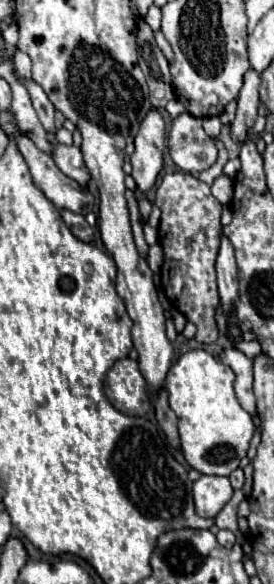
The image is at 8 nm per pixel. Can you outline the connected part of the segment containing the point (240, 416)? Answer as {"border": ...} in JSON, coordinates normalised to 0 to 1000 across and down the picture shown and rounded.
{"border":[[[704,598],[661,608],[602,649],[617,693],[653,714],[661,772],[682,793],[748,813],[828,817],[858,807],[872,789],[901,779],[931,738],[916,711],[858,680],[850,652],[858,639],[748,598]]]}

